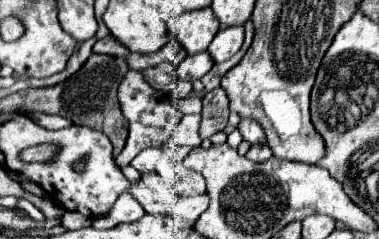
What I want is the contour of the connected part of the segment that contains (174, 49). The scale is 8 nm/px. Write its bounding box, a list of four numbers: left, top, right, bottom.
[144,40,186,66]

